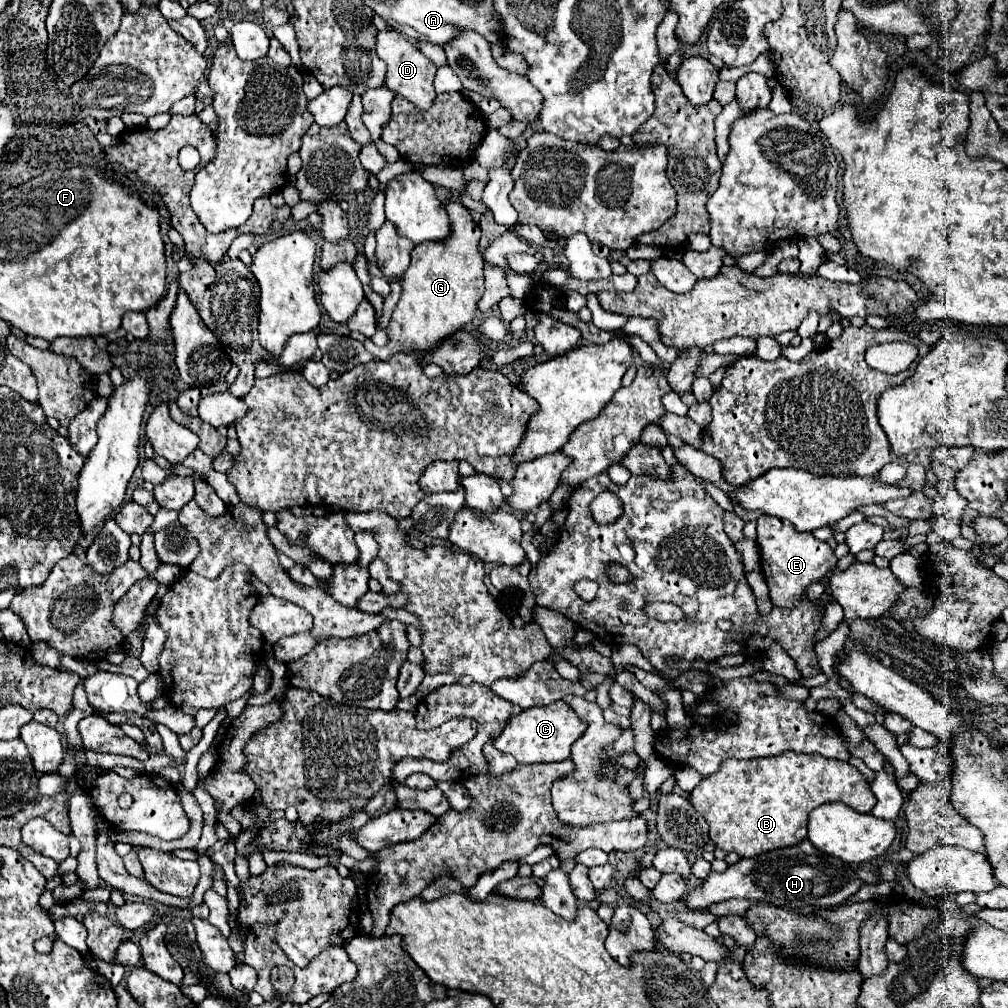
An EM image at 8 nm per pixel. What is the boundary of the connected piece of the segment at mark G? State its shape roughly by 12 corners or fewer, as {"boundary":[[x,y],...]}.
{"boundary":[[449,200],[451,236],[411,252],[389,344],[417,360],[483,296],[481,230]]}

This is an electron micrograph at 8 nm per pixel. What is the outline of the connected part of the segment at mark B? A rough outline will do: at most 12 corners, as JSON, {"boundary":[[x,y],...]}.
{"boundary":[[723,760],[691,792],[743,858],[799,844],[809,812],[877,804],[855,766]]}

